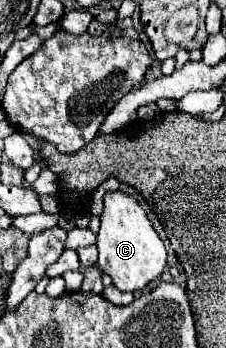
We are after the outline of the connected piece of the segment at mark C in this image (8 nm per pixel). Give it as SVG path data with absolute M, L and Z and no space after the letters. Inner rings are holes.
M107 191L103 197L103 213L101 213L101 229L97 233L97 249L99 249L99 269L113 279L113 285L119 291L137 291L143 289L149 281L157 279L167 265L167 249L153 223L149 221L143 207L135 197L117 191Z

